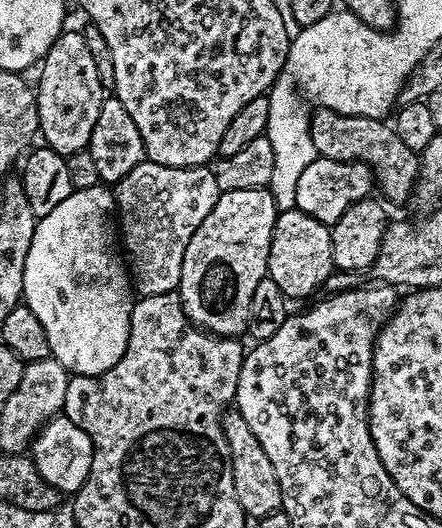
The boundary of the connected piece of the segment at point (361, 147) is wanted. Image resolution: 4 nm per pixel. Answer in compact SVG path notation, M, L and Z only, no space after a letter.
M318 108L310 115L310 135L318 157L341 162L362 162L369 166L374 172L377 189L380 194L382 190L381 197L387 203L402 202L405 198L407 201L413 195L420 154L400 140L389 121Z

